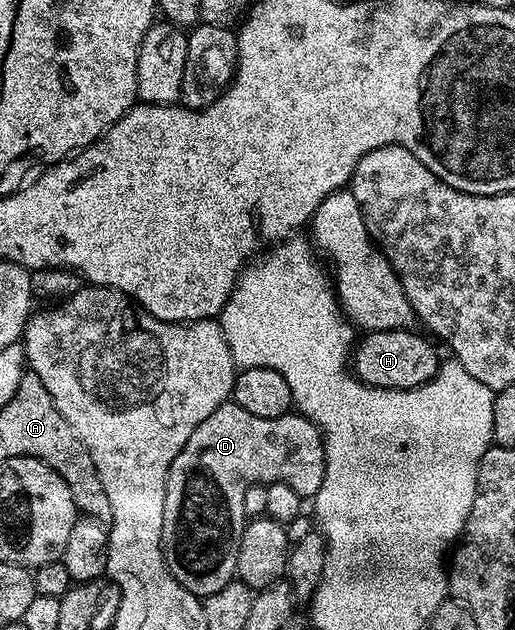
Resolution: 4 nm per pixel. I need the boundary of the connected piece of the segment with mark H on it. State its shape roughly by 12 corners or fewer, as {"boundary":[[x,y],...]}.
{"boundary":[[371,330],[353,372],[375,388],[416,388],[441,355],[412,330]]}

